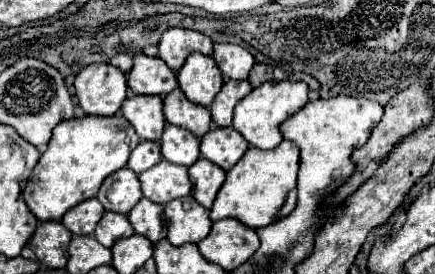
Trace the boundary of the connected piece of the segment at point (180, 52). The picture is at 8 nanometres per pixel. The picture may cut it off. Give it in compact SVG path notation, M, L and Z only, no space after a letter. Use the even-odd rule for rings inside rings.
M168 29L160 43L158 43L158 57L162 61L166 61L166 65L174 71L178 71L186 57L194 51L198 53L204 53L204 55L212 55L212 47L214 47L214 41L210 37L206 37L204 33L198 33L198 31L192 31L192 29Z

